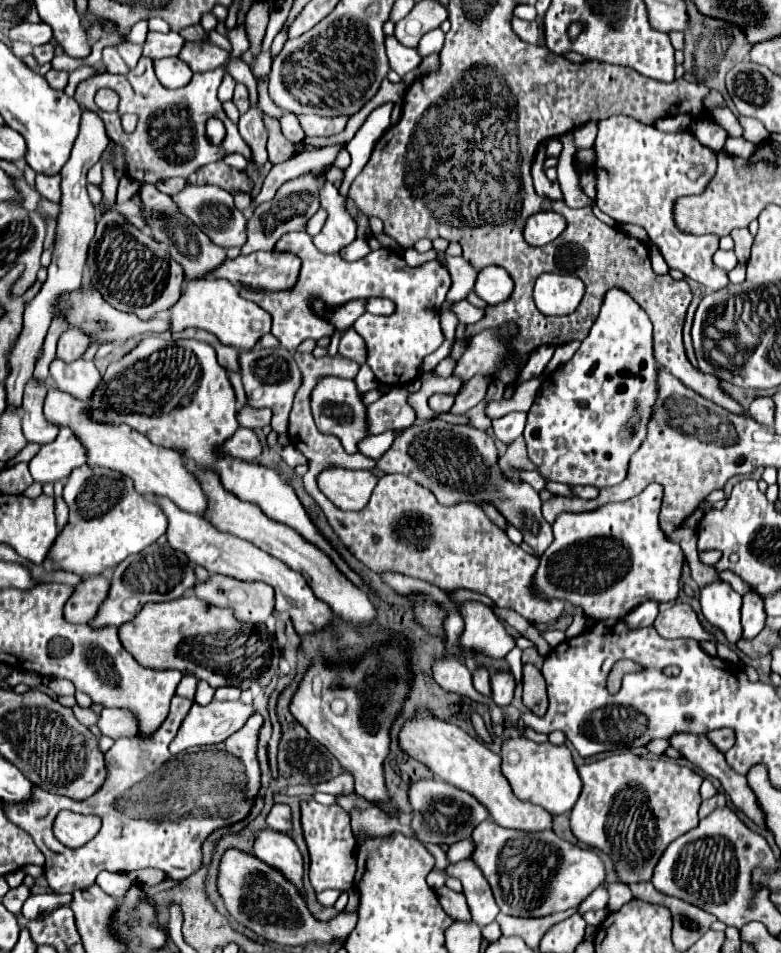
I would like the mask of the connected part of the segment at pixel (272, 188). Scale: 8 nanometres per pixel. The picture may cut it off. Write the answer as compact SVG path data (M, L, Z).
M336 144L336 146L312 150L312 152L300 152L300 154L294 154L290 160L286 160L286 162L282 162L282 164L274 164L274 168L272 168L270 174L266 176L264 186L262 186L262 190L260 190L260 194L256 196L254 202L256 202L256 204L262 204L262 202L266 202L266 200L272 200L274 194L276 194L276 190L278 190L284 182L288 182L288 180L292 180L292 178L296 178L296 176L300 176L300 174L304 174L304 172L320 170L322 166L332 164L334 158L336 158L336 154L338 154L336 150L338 150L340 146L344 146L344 144Z

